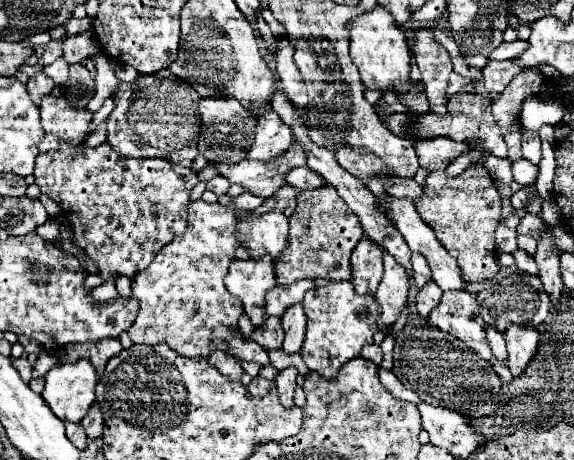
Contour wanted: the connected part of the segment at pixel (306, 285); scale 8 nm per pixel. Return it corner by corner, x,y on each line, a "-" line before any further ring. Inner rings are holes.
297,281
291,285
277,285
273,287
273,291
269,291
269,295
265,295
265,311
267,315
275,315
279,317
285,307
293,305
293,303
301,303
305,291
313,289
315,281

